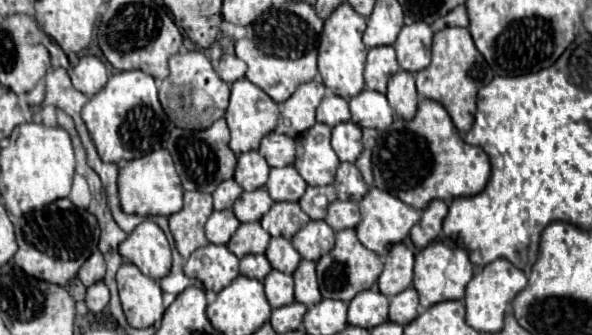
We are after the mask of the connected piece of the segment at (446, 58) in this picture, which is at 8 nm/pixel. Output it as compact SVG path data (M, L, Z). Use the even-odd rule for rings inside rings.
M444 28L434 34L432 62L428 68L416 74L416 86L422 98L436 100L448 110L454 126L460 132L468 132L476 114L476 92L492 78L494 74L478 52L478 48L474 46L468 28Z

